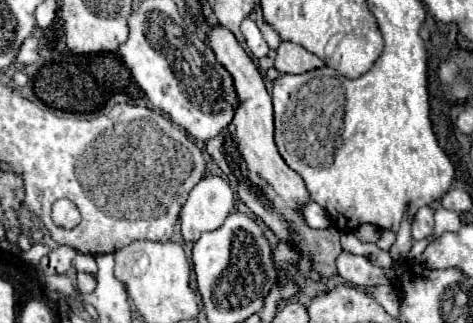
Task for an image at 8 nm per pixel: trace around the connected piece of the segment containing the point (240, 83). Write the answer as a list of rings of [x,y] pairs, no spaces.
[[[220,24],[208,26],[208,46],[214,50],[218,64],[222,64],[234,80],[234,90],[238,92],[238,108],[236,108],[234,120],[218,136],[214,136],[216,142],[210,140],[216,146],[210,146],[206,142],[206,152],[218,152],[212,158],[222,168],[222,172],[228,176],[230,186],[238,192],[240,200],[256,216],[260,216],[266,222],[266,226],[272,228],[276,238],[296,244],[296,248],[306,254],[306,258],[300,262],[302,276],[306,276],[306,278],[334,276],[336,274],[334,262],[336,262],[338,254],[342,252],[340,232],[332,230],[332,228],[312,230],[300,218],[298,208],[308,200],[308,192],[306,192],[302,178],[282,160],[282,156],[278,154],[278,148],[274,144],[272,98],[266,92],[260,70],[256,68],[252,58],[246,54],[246,50],[238,44],[234,34],[230,30],[222,28]]]

